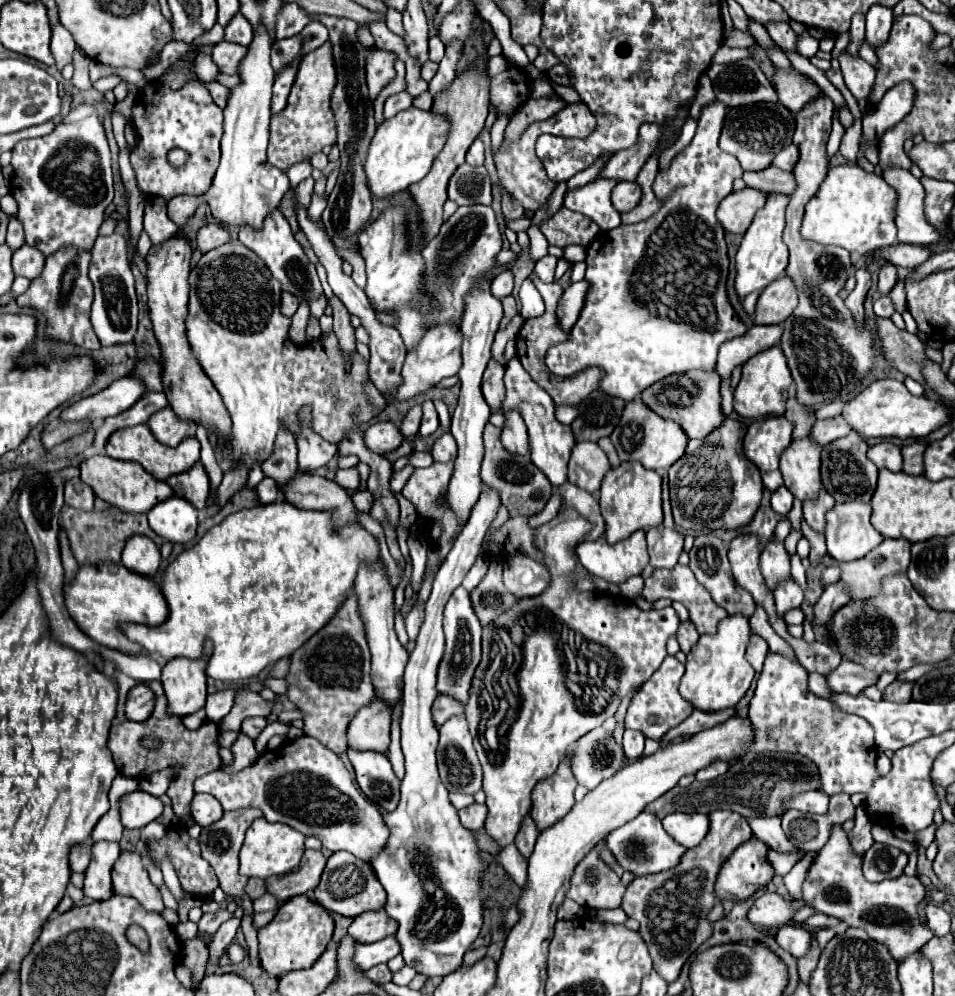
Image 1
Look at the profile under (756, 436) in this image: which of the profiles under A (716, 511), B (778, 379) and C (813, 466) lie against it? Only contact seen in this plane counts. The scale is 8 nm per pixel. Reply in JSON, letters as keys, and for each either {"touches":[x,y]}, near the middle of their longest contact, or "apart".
{"A":{"touches":[751,460]},"B":{"touches":[768,415]},"C":{"touches":[779,461]}}

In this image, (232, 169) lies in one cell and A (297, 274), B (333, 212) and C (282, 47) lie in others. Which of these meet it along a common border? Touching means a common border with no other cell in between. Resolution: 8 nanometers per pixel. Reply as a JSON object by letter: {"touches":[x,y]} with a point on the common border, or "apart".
{"A":{"touches":[260,222]},"B":"apart","C":{"touches":[270,58]}}

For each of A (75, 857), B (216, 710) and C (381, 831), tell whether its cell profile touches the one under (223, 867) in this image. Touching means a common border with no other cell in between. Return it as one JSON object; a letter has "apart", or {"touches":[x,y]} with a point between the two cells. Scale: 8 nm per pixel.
{"A":"apart","B":"apart","C":{"touches":[247,807]}}

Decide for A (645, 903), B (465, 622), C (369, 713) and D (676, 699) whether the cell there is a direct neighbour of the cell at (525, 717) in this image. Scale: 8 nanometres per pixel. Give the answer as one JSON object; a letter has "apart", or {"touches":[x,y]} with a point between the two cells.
{"A":"apart","B":{"touches":[477,665]},"C":"apart","D":{"touches":[651,675]}}

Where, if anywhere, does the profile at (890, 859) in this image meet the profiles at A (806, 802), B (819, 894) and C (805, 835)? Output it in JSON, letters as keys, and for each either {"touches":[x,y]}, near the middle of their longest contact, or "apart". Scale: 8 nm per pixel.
{"A":"apart","B":{"touches":[875,881]},"C":"apart"}

